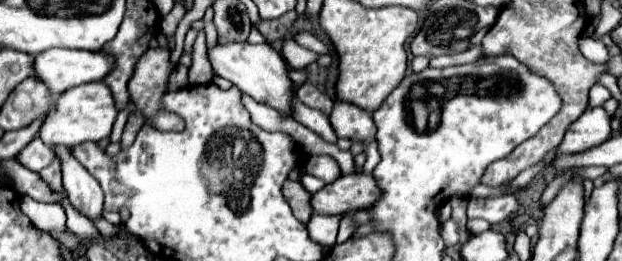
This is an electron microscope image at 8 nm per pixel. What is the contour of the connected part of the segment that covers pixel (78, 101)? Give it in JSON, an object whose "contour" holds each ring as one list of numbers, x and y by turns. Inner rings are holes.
{"contour":[[102,81,84,83,80,87,72,87,72,89,64,91,56,99,56,103,48,111,38,135,48,147,58,147,58,145,72,147,72,145,78,145,78,143,84,143,84,141,100,141,100,139,110,135,116,115,118,113,114,109,110,89]]}

